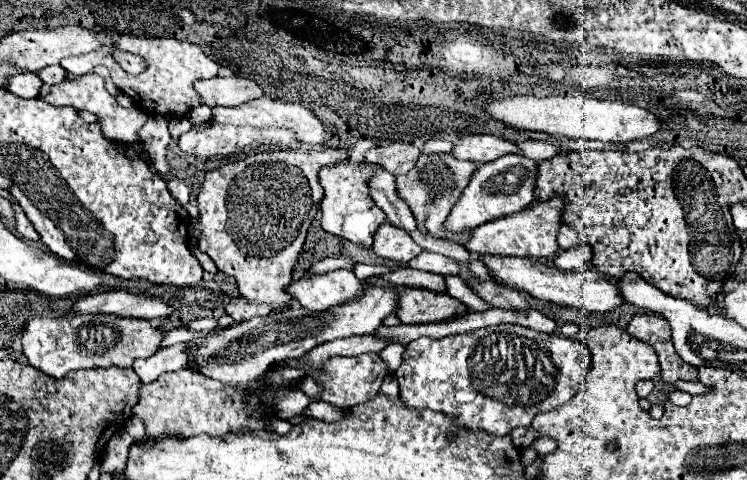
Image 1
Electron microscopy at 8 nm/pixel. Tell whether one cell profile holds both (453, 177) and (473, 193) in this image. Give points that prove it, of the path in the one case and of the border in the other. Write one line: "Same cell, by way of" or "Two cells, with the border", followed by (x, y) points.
Two cells, with the border (446, 222), (453, 205), (458, 201), (462, 190), (468, 185), (471, 173), (476, 171), (478, 164)

